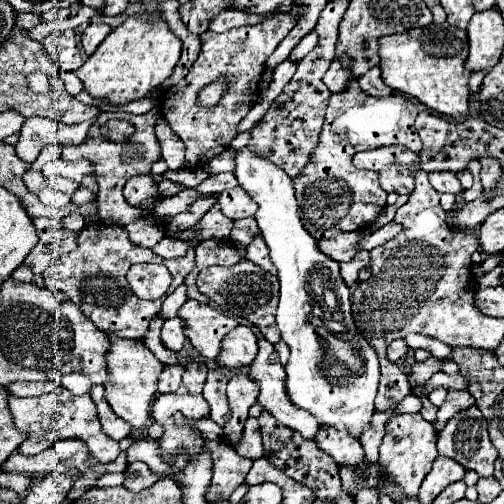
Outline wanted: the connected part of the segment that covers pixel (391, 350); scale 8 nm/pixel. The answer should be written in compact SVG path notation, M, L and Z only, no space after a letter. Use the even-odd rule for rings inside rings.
M404 339L394 340L388 345L388 359L390 361L398 361L398 359L402 359L408 353L408 350L409 348Z

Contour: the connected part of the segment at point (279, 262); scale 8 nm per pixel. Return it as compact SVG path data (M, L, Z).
M248 147L238 149L234 159L236 159L234 175L238 179L238 185L258 203L254 219L270 249L270 259L278 267L280 275L280 303L276 323L282 331L282 341L290 347L290 361L284 367L288 399L296 407L312 413L320 423L326 423L336 429L346 429L354 437L360 437L360 433L368 427L370 417L374 413L374 397L380 381L380 363L372 345L362 337L362 333L354 325L350 311L350 289L344 285L340 277L338 263L320 253L316 249L314 237L302 227L292 179L280 167L252 153Z

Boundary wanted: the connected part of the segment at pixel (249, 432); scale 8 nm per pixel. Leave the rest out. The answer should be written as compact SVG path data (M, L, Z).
M248 419L244 425L244 437L236 445L236 453L242 457L248 457L252 461L264 457L264 447L262 447L262 437L260 437L260 425L258 419Z

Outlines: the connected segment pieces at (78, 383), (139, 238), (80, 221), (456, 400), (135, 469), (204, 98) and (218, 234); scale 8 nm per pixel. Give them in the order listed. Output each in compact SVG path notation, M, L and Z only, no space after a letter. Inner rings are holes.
M72 373L72 375L64 375L62 377L62 385L72 391L72 393L90 393L90 379L82 373Z
M138 219L134 223L128 223L126 231L130 235L130 241L140 247L154 247L164 237L164 229L154 219Z
M72 213L64 219L64 225L68 231L74 231L74 233L80 233L82 227L84 227L84 217L80 213Z
M448 391L446 401L438 407L438 419L434 421L436 431L444 429L444 423L448 423L448 419L452 419L458 411L468 409L474 405L472 395L468 395L468 391Z
M136 461L136 463L130 463L128 469L126 469L126 479L124 479L124 487L134 491L134 493L140 493L148 487L152 487L160 477L156 473L152 473L146 463L142 461Z
M224 81L210 83L208 87L204 87L204 89L200 91L200 103L202 103L202 105L206 105L206 107L216 105L216 101L220 101L220 97L224 95L226 87L228 87L228 85L226 85Z
M214 205L198 225L194 225L192 229L186 229L186 231L180 231L176 237L178 239L200 239L200 241L206 241L206 239L228 239L230 237L230 229L232 229L234 221L220 215L220 207Z

